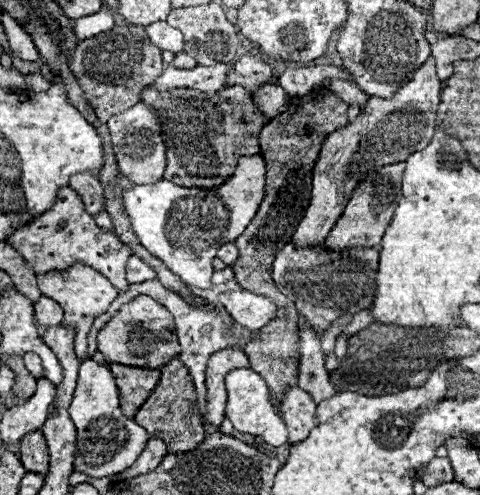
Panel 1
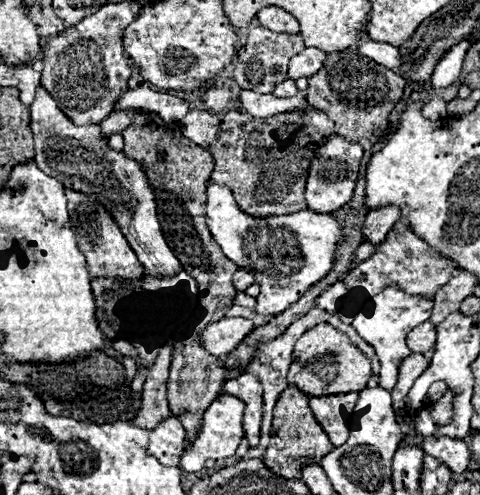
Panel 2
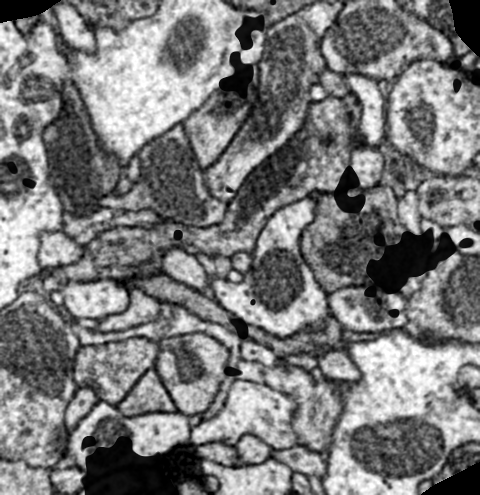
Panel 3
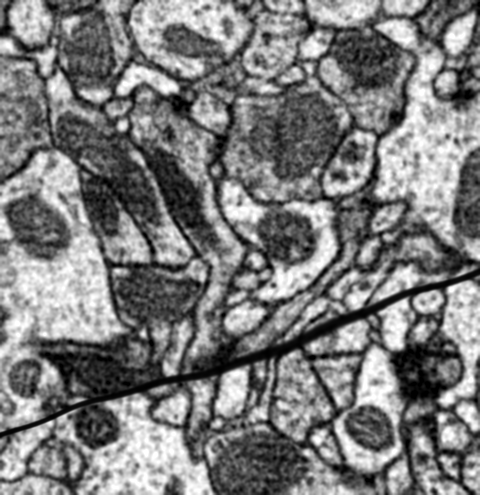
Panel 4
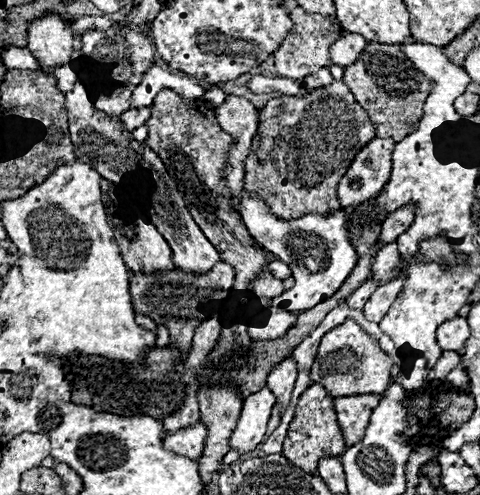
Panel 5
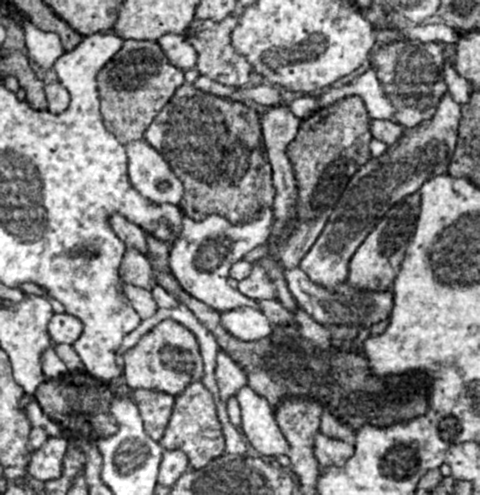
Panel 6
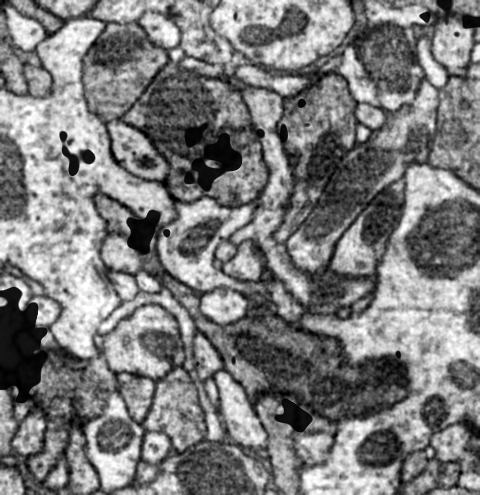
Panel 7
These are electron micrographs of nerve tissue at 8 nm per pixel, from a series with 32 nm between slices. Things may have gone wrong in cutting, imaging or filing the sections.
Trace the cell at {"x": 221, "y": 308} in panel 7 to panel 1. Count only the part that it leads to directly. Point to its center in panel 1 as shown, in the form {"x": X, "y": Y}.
{"x": 249, "y": 311}

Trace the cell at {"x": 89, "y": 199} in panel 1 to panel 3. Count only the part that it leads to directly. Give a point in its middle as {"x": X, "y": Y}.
{"x": 333, "y": 365}

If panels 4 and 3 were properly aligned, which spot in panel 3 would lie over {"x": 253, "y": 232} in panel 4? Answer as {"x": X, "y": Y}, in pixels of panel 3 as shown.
{"x": 267, "y": 250}

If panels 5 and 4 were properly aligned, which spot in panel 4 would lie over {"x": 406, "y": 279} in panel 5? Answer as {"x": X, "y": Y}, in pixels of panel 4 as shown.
{"x": 386, "y": 272}

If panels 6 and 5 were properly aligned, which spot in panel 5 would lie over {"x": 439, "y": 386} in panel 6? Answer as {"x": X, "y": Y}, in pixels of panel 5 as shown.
{"x": 68, "y": 375}

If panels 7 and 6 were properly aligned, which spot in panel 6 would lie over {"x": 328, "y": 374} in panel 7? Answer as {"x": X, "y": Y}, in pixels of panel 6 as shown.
{"x": 352, "y": 389}

